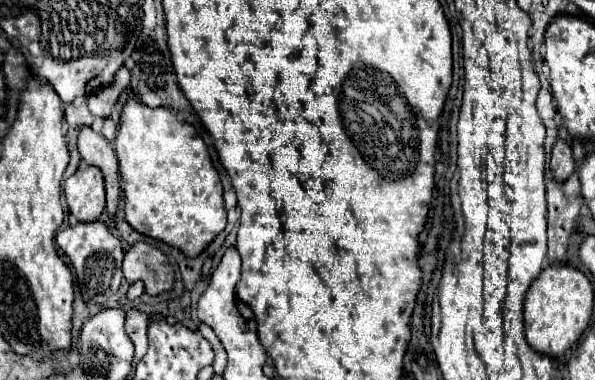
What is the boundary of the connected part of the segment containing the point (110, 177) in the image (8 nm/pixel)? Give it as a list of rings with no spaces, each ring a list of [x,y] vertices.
[[[83,126],[79,130],[79,154],[89,166],[97,166],[105,178],[105,194],[107,194],[107,210],[115,216],[119,196],[119,166],[113,152],[113,144],[91,126]]]

